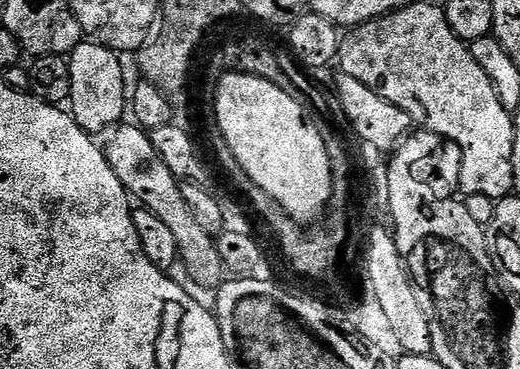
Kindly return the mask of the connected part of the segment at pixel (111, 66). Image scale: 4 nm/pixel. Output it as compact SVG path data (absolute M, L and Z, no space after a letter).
M83 40L67 61L71 68L71 113L73 119L91 136L112 131L127 114L127 86L125 70L121 67L118 51L109 50L97 42Z

